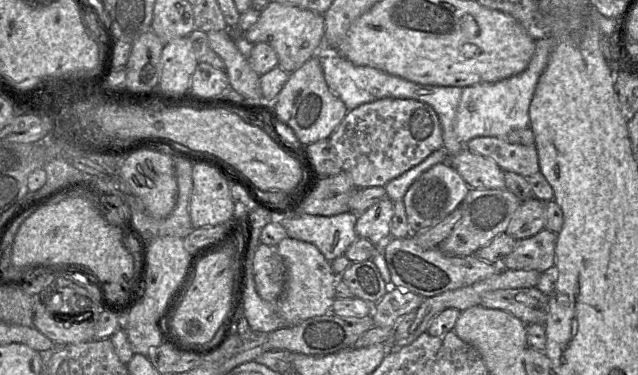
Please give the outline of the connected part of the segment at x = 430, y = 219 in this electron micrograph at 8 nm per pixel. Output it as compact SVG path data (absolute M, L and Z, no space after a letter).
M438 163L423 172L403 197L410 234L427 229L460 206L470 187L448 163Z

